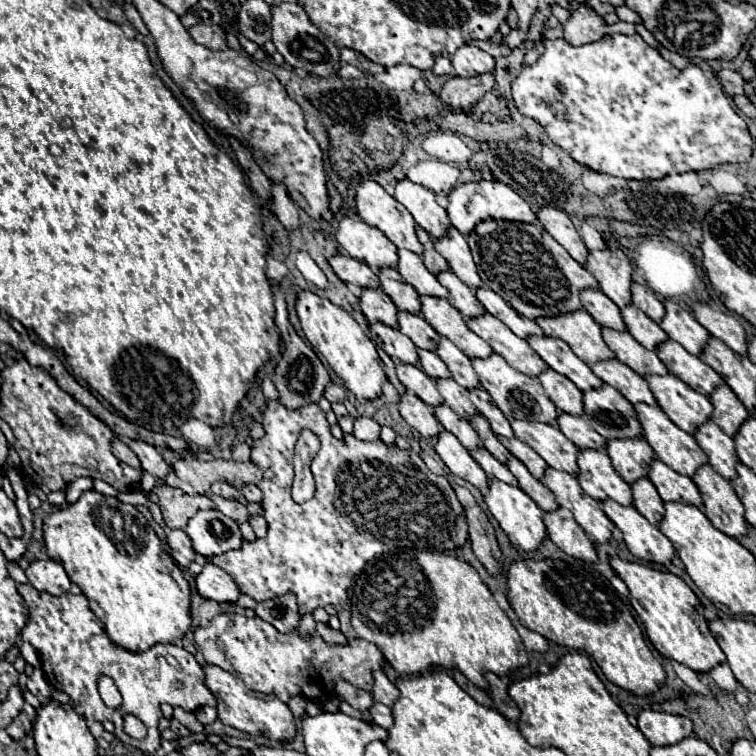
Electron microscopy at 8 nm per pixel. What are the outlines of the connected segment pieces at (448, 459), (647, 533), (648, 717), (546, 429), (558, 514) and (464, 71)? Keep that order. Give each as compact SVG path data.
M441 431L437 435L435 451L443 459L443 463L449 467L449 471L453 475L473 483L477 489L487 487L489 479L487 479L485 471L475 463L475 459L469 455L469 451L465 447L461 447L461 443L457 441L457 437L453 433Z
M603 499L601 509L615 523L615 527L621 529L627 549L635 557L661 565L667 565L673 559L675 549L671 541L657 527L653 527L633 505L619 505L613 499Z
M651 709L639 713L637 727L651 745L675 745L677 741L693 735L691 719L671 713L657 713Z
M511 419L509 423L513 427L515 437L527 443L533 451L537 451L547 461L547 465L577 475L579 449L557 427L537 421L519 421L519 419Z
M559 507L557 511L543 513L543 523L547 527L549 539L567 555L583 561L597 561L593 541L585 535L569 509Z
M463 45L451 57L453 69L459 77L473 77L495 69L495 59L475 45Z

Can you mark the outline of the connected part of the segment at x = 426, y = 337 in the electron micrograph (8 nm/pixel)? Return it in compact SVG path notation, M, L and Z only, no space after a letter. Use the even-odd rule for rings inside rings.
M397 311L397 319L399 319L399 331L407 335L419 349L429 349L429 351L437 349L439 333L421 315Z

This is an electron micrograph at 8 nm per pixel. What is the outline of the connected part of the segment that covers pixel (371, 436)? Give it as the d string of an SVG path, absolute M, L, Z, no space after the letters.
M357 417L355 419L355 431L353 435L361 441L375 441L379 439L379 423L373 419L373 417Z

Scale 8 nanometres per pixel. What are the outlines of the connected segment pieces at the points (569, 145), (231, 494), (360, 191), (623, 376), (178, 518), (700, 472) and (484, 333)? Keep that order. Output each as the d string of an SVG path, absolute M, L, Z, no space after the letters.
M615 33L615 35L605 35L603 39L589 43L589 45L581 45L581 47L573 47L569 43L565 43L563 39L555 39L555 41L545 41L545 53L539 57L539 61L531 67L523 67L521 75L511 83L513 89L513 99L517 109L527 115L537 119L547 135L551 137L551 141L555 145L559 145L561 149L565 149L577 163L593 169L593 171L601 171L613 177L621 177L621 179L637 179L637 181L653 181L653 179L663 179L667 175L673 173L685 173L685 171L703 171L703 169L711 169L715 165L723 165L723 163L747 163L751 159L753 153L753 137L747 129L747 123L733 111L729 99L723 93L723 87L717 79L717 75L713 75L711 71L703 71L697 65L687 65L685 69L677 69L673 67L669 61L665 61L655 49L651 49L639 35L623 35L623 33Z
M225 481L213 483L213 485L211 485L211 491L213 491L215 495L225 497L225 499L239 499L239 495L241 495L233 485L229 485L229 483L225 483Z
M363 179L357 183L355 205L359 217L367 225L383 231L397 247L409 249L417 255L423 253L423 245L415 235L415 219L377 181Z
M607 359L607 361L597 361L589 367L601 381L615 387L627 401L657 405L647 381L641 375L637 375L631 367L627 367L625 363L617 359Z
M165 483L155 487L155 493L159 497L159 507L163 513L163 519L169 529L183 529L187 521L199 511L199 509L213 509L213 501L203 495L187 495L181 489L169 487Z
M701 465L691 479L703 497L703 513L707 519L729 537L745 535L749 525L731 483L715 473L711 465Z
M485 313L477 319L465 319L467 327L485 339L491 349L501 355L513 369L537 377L541 371L547 369L547 363L529 347L529 343L517 337L507 325L503 325L497 317Z

